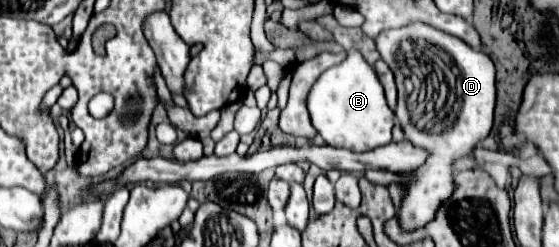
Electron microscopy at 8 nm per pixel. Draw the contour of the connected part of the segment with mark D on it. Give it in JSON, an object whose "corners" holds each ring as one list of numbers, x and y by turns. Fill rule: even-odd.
{"corners":[[419,21,417,25,411,25,411,27,381,31,375,37,375,47,377,51,387,51,383,59,395,75,395,83,399,91,399,105,395,115,401,123,405,139,413,143,415,147,429,151,431,157,421,167,409,173,367,171,365,177,371,183,379,183,385,187,389,185,401,187,403,197,397,211,397,219,403,231,415,231,431,223,435,219,437,209,443,205,443,201,447,201,455,193,453,163,457,159,469,157,475,145,491,133,493,109,495,109,495,65,485,53,471,49,459,37,453,37,445,31,433,29,431,25,419,23],[441,73,443,73,443,79,437,79,437,75],[407,99,419,101,419,105,409,105,409,109,415,115,423,117,423,121,415,121,417,125,425,125,427,129,431,129,429,125,431,123,435,125,435,113,437,113,437,121,441,123,441,127,447,125,447,119,451,119,449,127,443,127,441,133,417,129,417,125,411,121,411,115,407,111],[427,101,433,101,433,103,429,105],[439,101,445,101,445,103,439,105]]}

